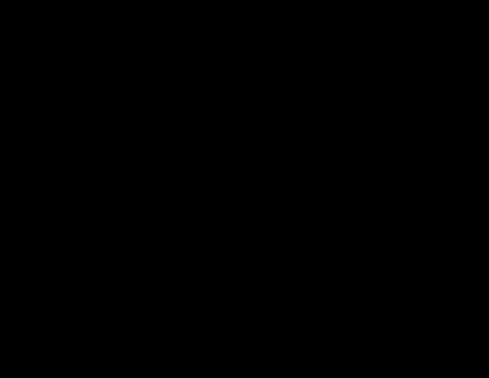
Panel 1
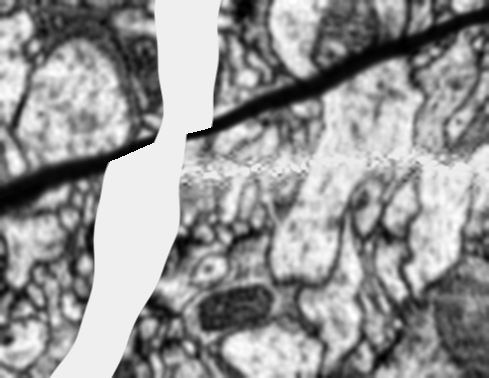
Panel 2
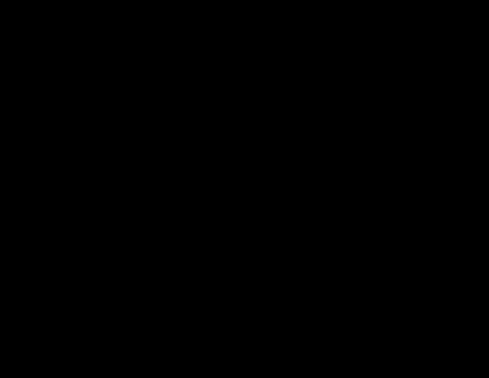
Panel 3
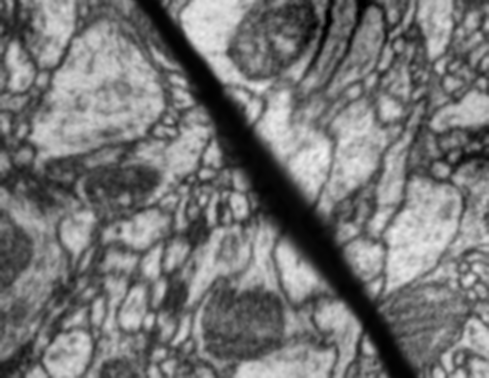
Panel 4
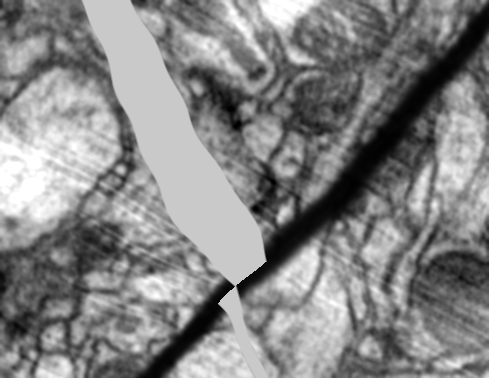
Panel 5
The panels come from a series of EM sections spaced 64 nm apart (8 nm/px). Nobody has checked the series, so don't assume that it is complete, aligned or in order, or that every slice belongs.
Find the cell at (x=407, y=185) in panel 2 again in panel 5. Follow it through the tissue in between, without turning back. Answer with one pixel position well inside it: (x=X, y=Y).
(x=387, y=240)

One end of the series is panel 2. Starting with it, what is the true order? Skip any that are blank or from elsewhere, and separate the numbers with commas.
2, 4, 5

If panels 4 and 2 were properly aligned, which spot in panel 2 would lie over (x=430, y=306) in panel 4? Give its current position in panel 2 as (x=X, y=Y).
(x=482, y=305)

